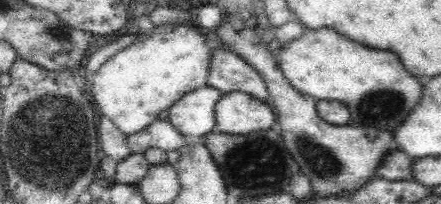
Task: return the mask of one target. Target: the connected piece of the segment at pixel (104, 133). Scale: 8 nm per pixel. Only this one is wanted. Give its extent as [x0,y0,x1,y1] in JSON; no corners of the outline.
[96,114,133,163]

